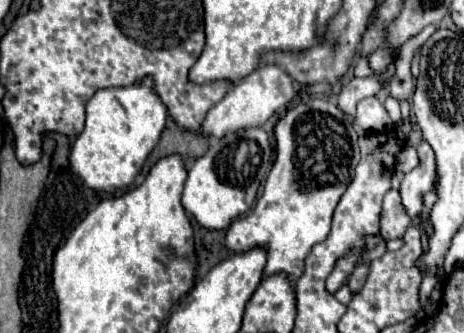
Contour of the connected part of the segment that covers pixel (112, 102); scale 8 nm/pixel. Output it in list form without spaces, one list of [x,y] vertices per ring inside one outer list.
[[[150,78],[130,86],[98,90],[86,104],[86,126],[78,134],[70,152],[72,170],[82,176],[92,190],[114,192],[130,186],[156,146],[164,130],[166,116],[168,108],[154,92]]]

